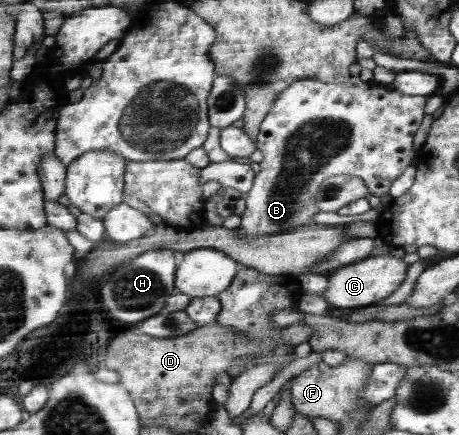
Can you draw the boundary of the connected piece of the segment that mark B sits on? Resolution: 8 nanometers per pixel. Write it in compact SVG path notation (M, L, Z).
M351 77L340 84L320 82L314 78L302 79L287 86L259 124L254 143L263 154L260 170L253 176L252 186L244 198L246 209L240 214L240 225L234 231L239 232L244 241L250 241L306 225L318 213L314 197L319 186L334 175L349 174L361 178L370 191L369 196L380 198L389 194L392 181L414 159L412 136L424 116L424 100L425 96L408 96L399 91L384 90L378 85L372 86L372 81L366 84L358 77Z

